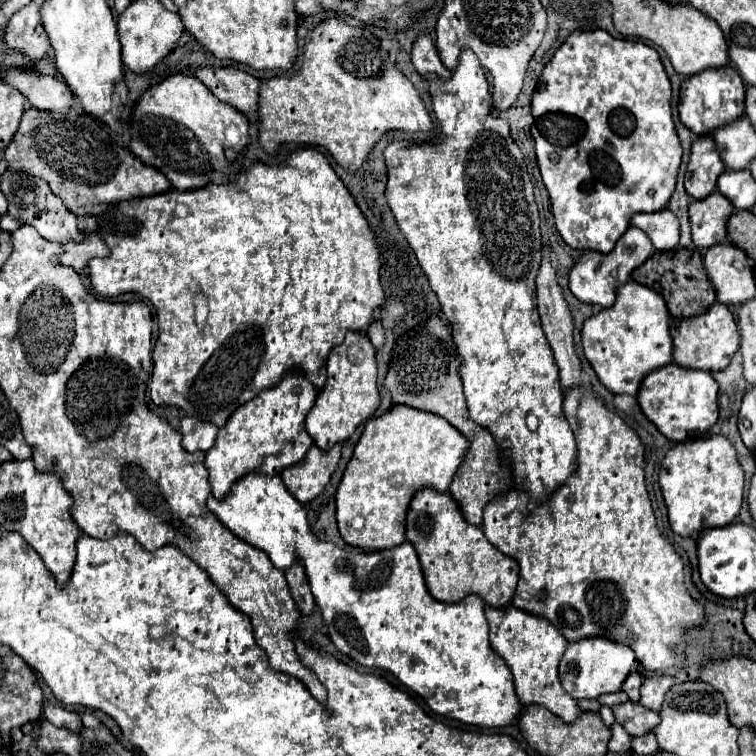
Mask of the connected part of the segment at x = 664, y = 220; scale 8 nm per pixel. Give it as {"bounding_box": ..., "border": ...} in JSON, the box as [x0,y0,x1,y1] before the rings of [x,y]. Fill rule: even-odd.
{"bounding_box":[632,209,680,251],"border":[[[670,209],[636,213],[632,217],[632,225],[642,229],[648,237],[652,237],[652,245],[658,251],[670,251],[678,247],[678,239],[680,239],[678,217]]]}

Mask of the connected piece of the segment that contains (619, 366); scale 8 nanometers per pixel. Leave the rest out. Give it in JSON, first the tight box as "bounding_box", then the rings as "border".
{"bounding_box":[584,281,672,395],"border":[[[628,281],[616,289],[616,301],[612,307],[606,307],[584,321],[584,357],[606,389],[616,395],[636,395],[642,379],[650,371],[672,361],[672,337],[668,333],[668,319],[670,313],[660,293],[646,289],[636,281]]]}

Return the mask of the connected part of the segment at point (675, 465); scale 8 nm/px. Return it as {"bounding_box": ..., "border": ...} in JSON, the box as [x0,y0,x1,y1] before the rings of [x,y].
{"bounding_box":[658,435,744,535],"border":[[[706,435],[676,443],[664,457],[658,483],[668,507],[670,527],[678,535],[698,535],[706,527],[724,527],[740,511],[744,471],[734,445],[724,435]]]}

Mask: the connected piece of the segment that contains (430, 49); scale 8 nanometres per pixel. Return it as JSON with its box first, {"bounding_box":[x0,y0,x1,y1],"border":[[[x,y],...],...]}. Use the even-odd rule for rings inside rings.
{"bounding_box":[412,33,450,81],"border":[[[422,33],[416,43],[414,43],[414,49],[412,49],[412,63],[416,67],[416,71],[426,79],[426,75],[434,73],[436,77],[440,77],[440,81],[446,81],[450,79],[450,71],[442,65],[438,53],[436,53],[436,47],[432,45],[432,39],[430,35]]]}

